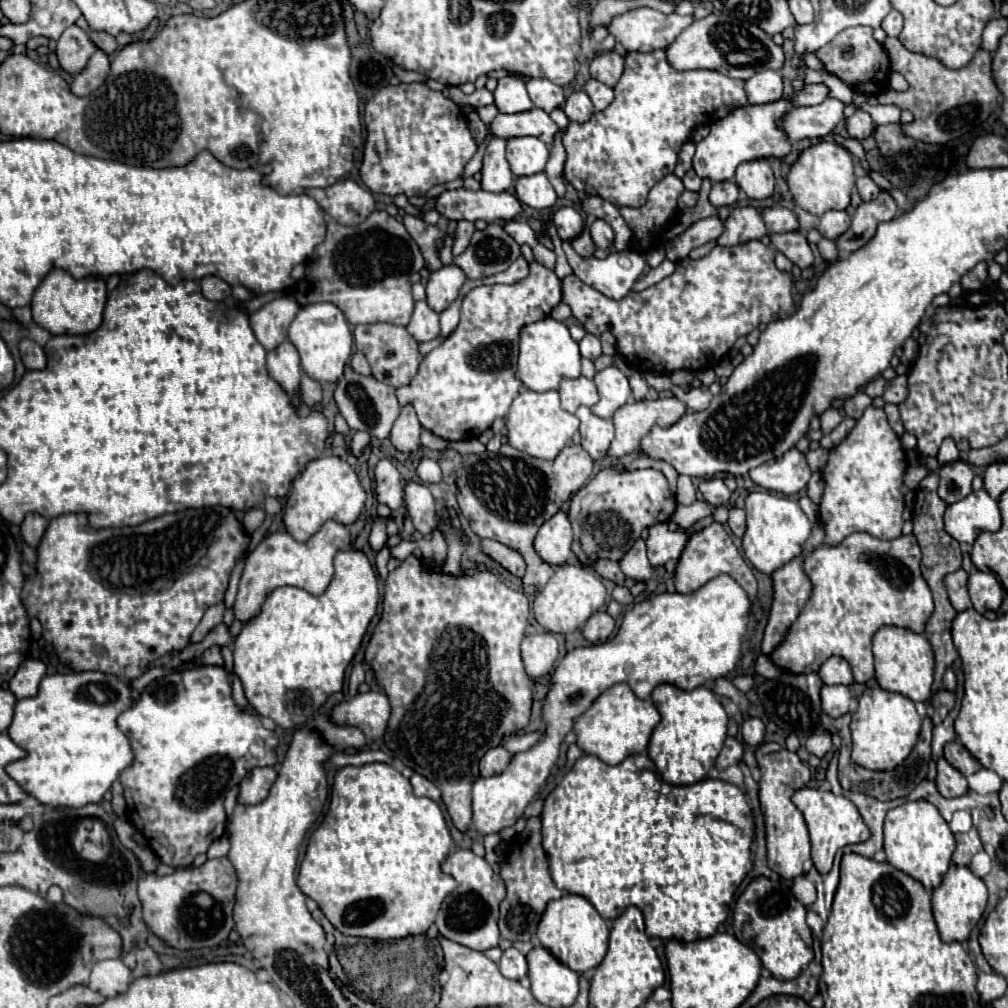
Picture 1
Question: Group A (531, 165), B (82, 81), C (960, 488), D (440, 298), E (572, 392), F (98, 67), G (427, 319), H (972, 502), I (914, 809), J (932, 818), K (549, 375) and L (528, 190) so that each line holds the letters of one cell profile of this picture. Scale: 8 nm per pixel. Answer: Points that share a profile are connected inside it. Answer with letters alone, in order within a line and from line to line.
A
B F
C
D
E
G
H
I J
K
L

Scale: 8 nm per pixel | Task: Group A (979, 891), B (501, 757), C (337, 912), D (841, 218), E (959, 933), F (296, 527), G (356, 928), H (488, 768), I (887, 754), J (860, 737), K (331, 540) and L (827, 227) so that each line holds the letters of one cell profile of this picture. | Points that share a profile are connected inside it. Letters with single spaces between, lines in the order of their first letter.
A E
B H
C G
D L
F
I J
K

